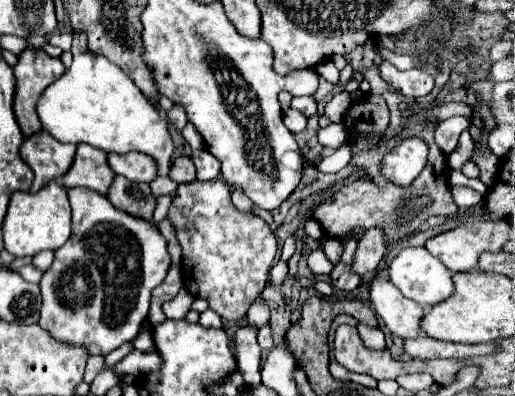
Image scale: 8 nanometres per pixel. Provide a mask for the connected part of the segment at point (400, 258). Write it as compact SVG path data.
M404 248L390 264L390 280L406 298L412 298L422 306L434 306L438 302L444 302L454 292L452 272L444 268L444 264L434 258L426 248Z

